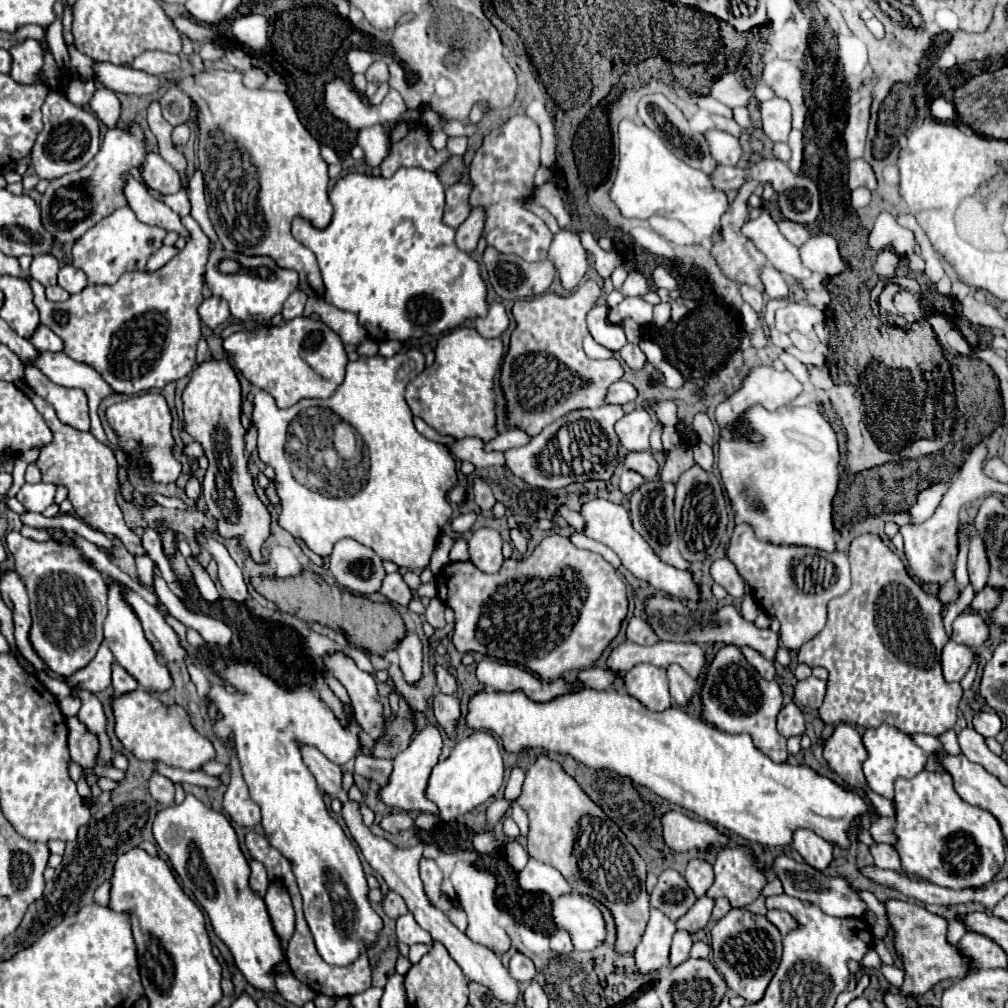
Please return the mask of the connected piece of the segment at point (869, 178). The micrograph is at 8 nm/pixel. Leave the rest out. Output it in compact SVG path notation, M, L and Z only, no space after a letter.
M851 160L849 162L849 188L855 190L859 186L875 190L877 180L875 180L875 174L873 174L871 166L865 160Z

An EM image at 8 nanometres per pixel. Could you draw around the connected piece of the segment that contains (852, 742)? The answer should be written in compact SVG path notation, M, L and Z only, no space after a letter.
M837 724L823 746L823 758L831 770L853 788L865 786L865 776L861 772L865 756L867 752L861 742L861 734L851 724Z

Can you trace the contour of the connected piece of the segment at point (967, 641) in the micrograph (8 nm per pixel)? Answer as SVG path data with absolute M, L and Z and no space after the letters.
M965 610L953 620L951 640L969 648L979 648L989 638L989 622L975 610Z

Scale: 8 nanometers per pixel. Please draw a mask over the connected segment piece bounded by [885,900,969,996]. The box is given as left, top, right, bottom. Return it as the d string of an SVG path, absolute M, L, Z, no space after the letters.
M887 900L885 910L889 916L889 924L893 930L893 946L897 950L899 960L903 962L905 982L901 986L905 996L925 994L931 986L941 980L963 978L969 974L969 960L957 952L955 946L947 944L947 920L925 910L923 906L909 904L903 900Z

